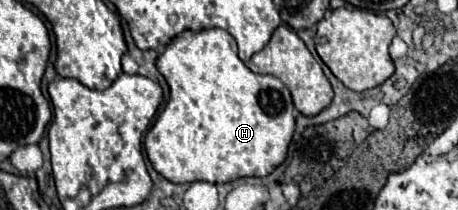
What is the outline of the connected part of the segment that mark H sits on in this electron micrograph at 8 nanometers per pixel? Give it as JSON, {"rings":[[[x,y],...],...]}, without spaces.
{"rings":[[[210,28],[210,30],[200,30],[200,32],[184,32],[184,34],[176,36],[166,46],[166,50],[160,54],[156,66],[170,86],[170,100],[168,100],[164,112],[156,118],[156,122],[148,130],[144,146],[146,146],[146,154],[148,154],[154,170],[158,174],[162,174],[166,180],[170,180],[174,184],[192,184],[196,180],[204,180],[204,182],[210,182],[210,184],[224,184],[224,182],[232,182],[236,178],[248,178],[248,176],[260,176],[262,178],[262,176],[272,174],[286,160],[288,144],[292,142],[292,134],[294,134],[294,104],[292,104],[290,92],[284,86],[284,82],[278,80],[276,76],[262,76],[262,74],[254,74],[252,70],[248,70],[246,64],[238,58],[234,38],[226,30]]]}

